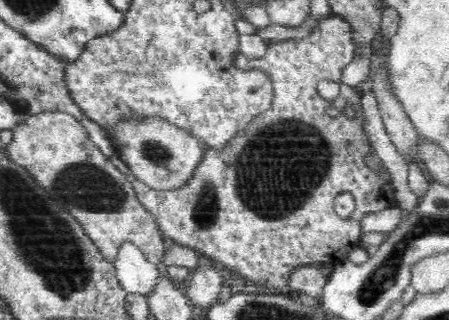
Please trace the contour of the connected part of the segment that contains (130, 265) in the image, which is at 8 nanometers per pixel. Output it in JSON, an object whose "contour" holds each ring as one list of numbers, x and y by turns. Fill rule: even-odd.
{"contour":[[122,242,116,252,114,266,119,284,127,295,150,295,158,285,158,276,161,276,159,266,152,264,141,248,131,242]]}

